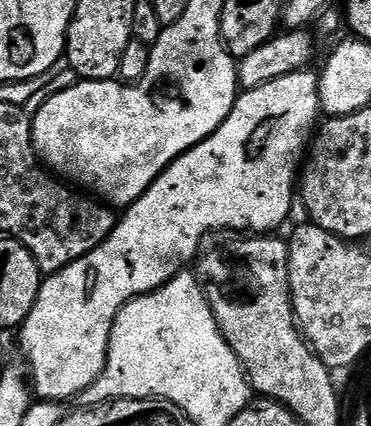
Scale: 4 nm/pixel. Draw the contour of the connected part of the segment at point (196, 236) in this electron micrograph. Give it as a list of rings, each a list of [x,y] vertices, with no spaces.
[[[312,70],[286,74],[282,78],[274,78],[274,82],[266,82],[257,88],[249,88],[241,91],[236,97],[236,105],[230,110],[230,114],[198,146],[194,146],[188,152],[184,152],[176,161],[167,168],[164,173],[157,178],[148,189],[146,189],[132,204],[123,209],[122,215],[117,219],[115,228],[111,234],[104,239],[90,254],[70,262],[62,270],[51,273],[41,283],[40,293],[34,302],[34,310],[26,318],[26,322],[20,325],[18,335],[20,335],[20,348],[24,351],[24,356],[28,359],[27,371],[30,373],[30,387],[37,397],[44,402],[65,402],[79,397],[88,389],[92,383],[102,374],[102,370],[108,361],[108,347],[110,346],[110,334],[118,314],[124,309],[125,304],[136,296],[147,296],[148,293],[158,290],[166,282],[170,282],[179,272],[185,271],[199,257],[202,241],[209,234],[218,232],[239,232],[241,234],[272,234],[277,231],[276,227],[287,221],[290,214],[292,197],[298,188],[298,169],[305,159],[310,147],[310,141],[318,128],[318,121],[321,119],[320,111],[320,81],[317,73]]]

